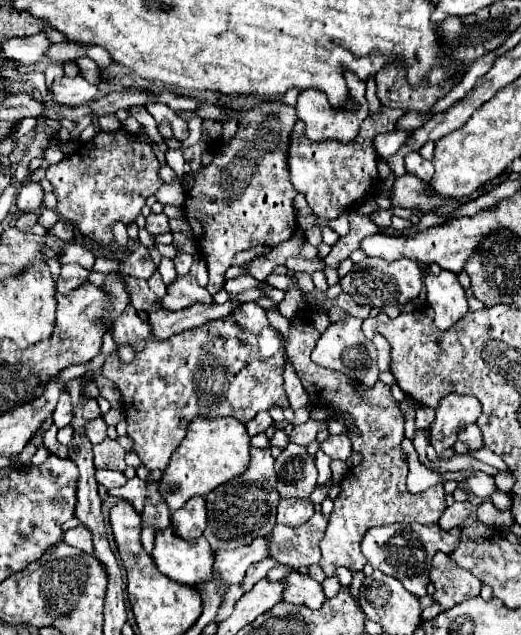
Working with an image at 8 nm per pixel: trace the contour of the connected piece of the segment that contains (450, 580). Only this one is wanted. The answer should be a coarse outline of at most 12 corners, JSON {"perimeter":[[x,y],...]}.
{"perimeter":[[436,553],[430,581],[436,603],[422,611],[432,619],[466,599],[482,583],[448,555]]}

